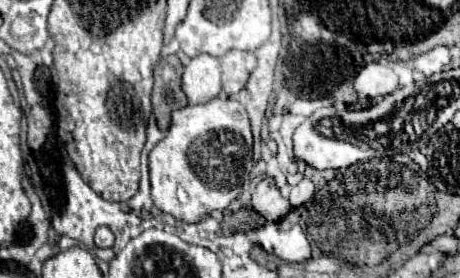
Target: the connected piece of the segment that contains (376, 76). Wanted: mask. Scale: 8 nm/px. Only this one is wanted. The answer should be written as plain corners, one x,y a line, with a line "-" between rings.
372,62
366,64
354,80
354,88
358,94
364,94
370,100
380,100
392,92
396,92
398,76
388,66
388,62

